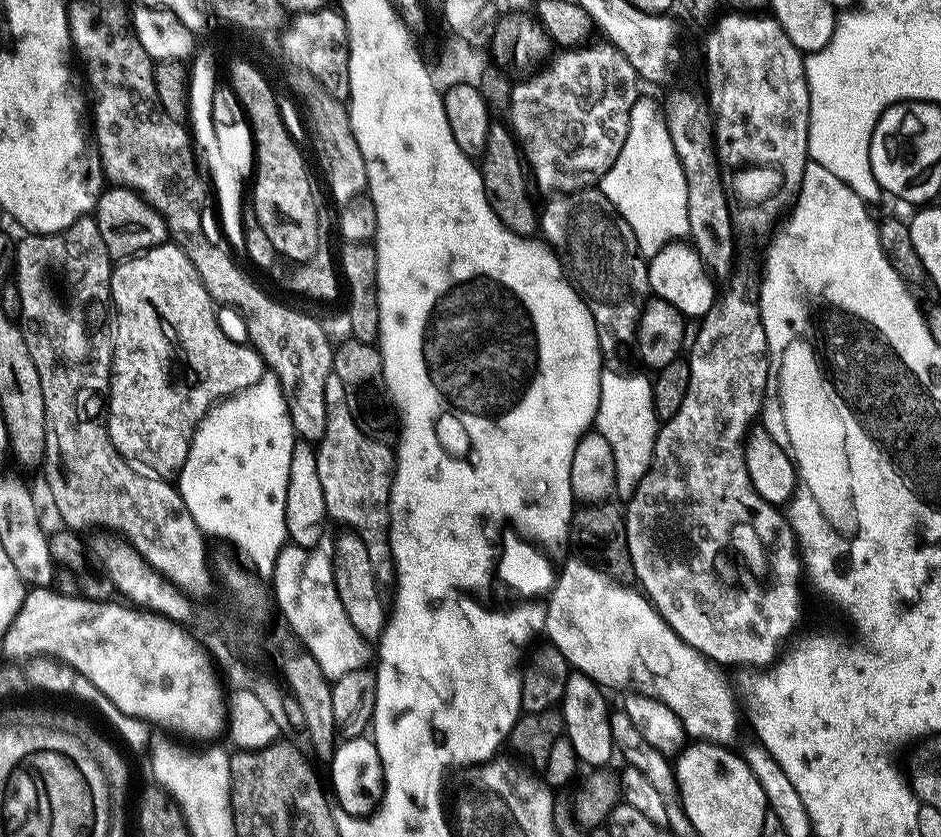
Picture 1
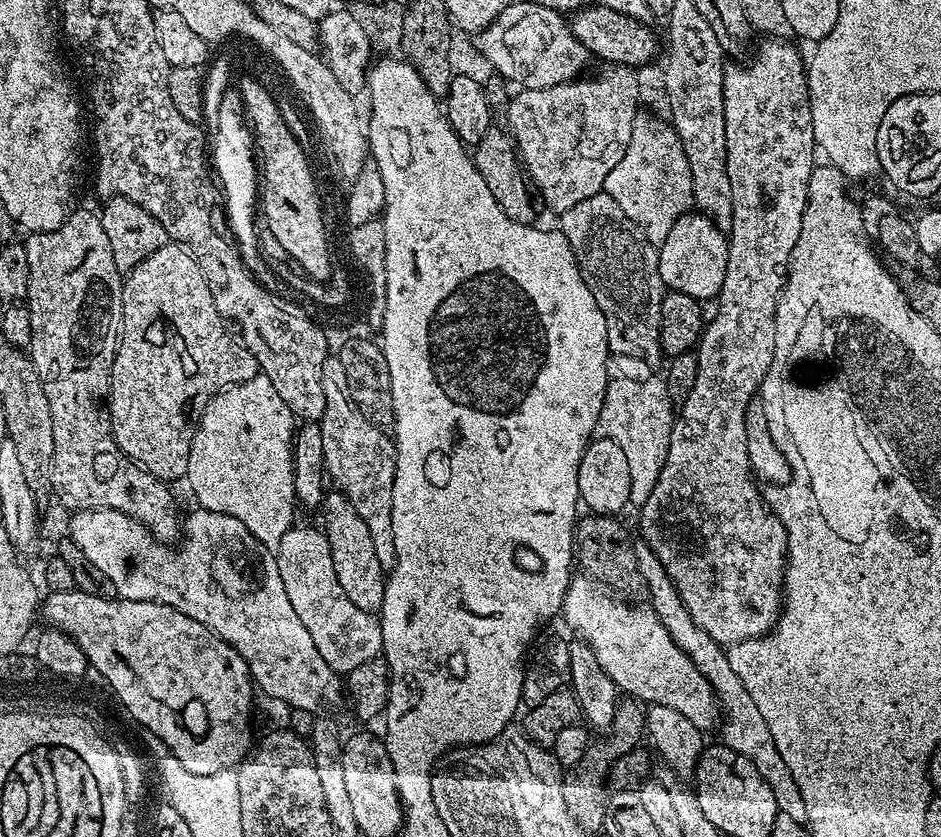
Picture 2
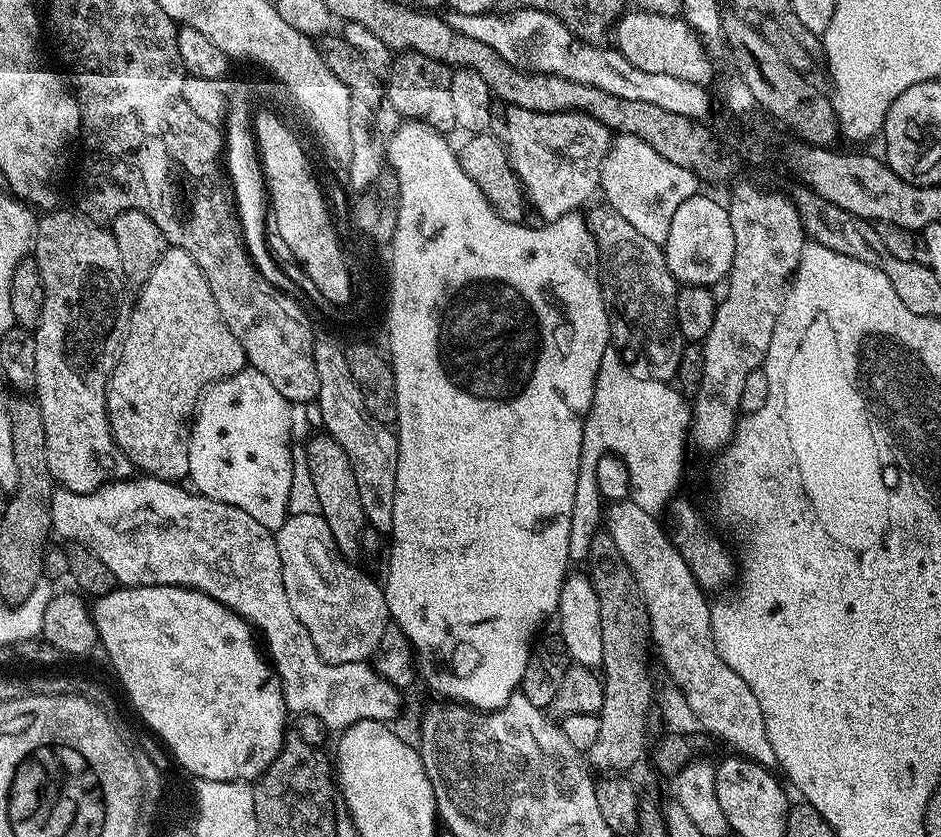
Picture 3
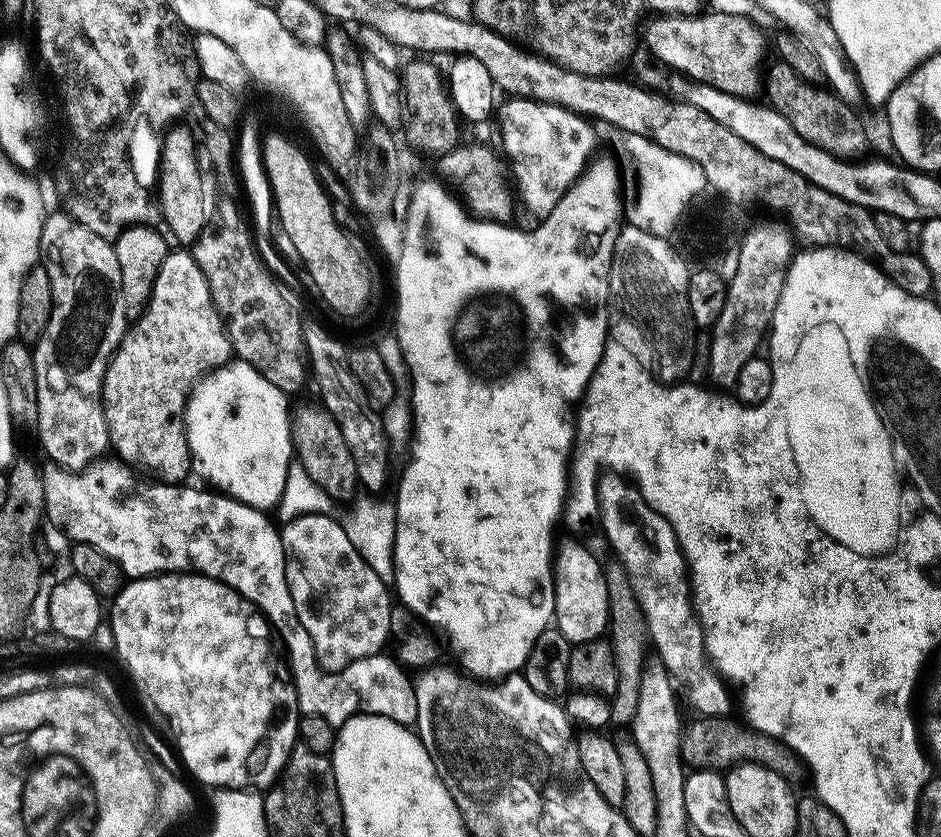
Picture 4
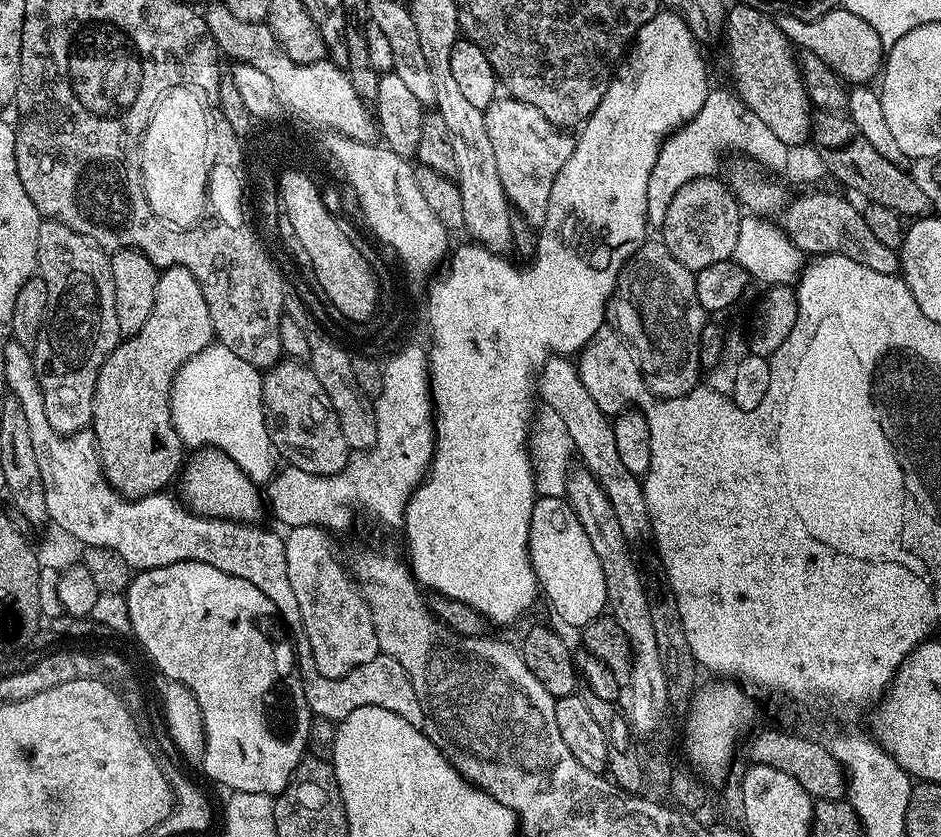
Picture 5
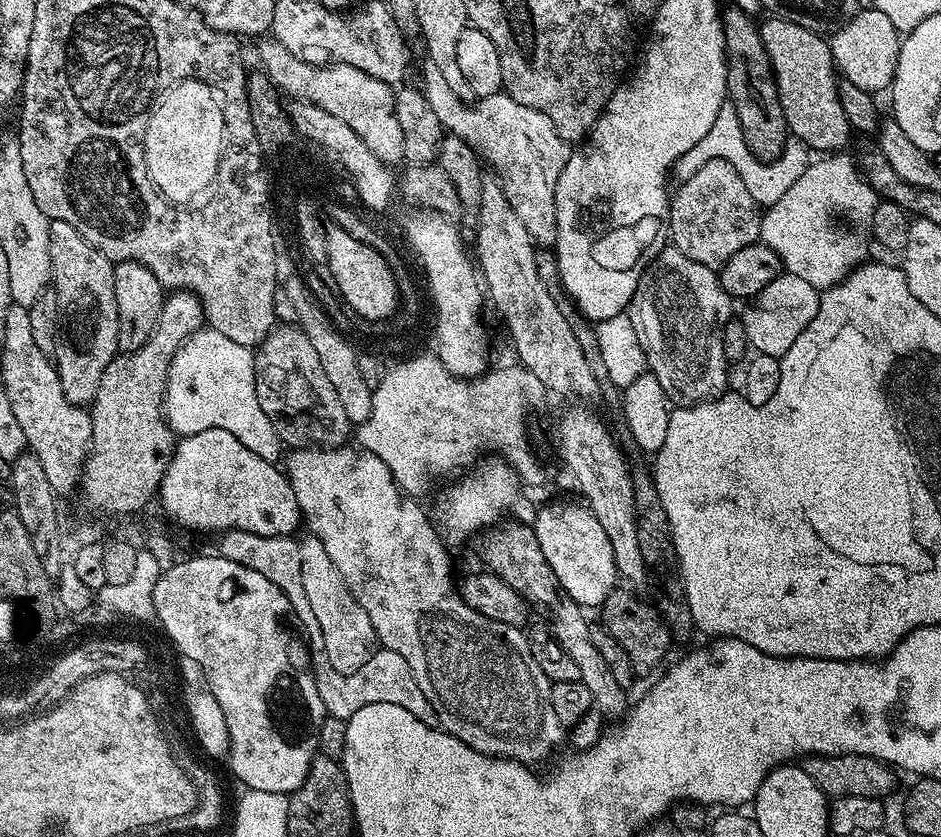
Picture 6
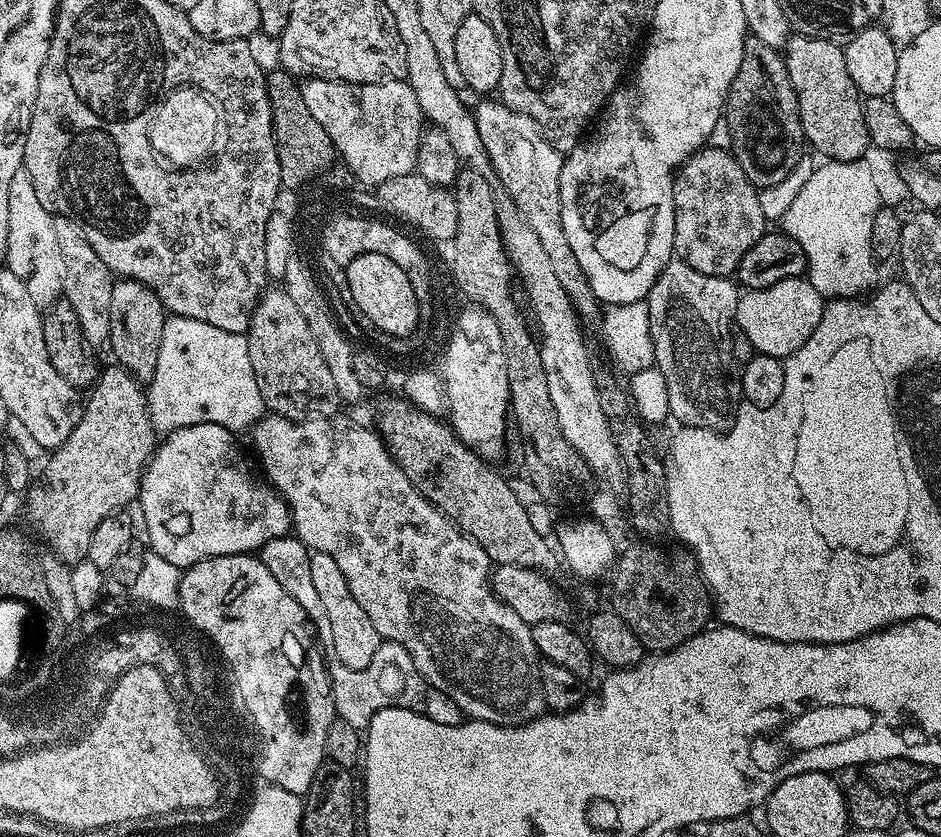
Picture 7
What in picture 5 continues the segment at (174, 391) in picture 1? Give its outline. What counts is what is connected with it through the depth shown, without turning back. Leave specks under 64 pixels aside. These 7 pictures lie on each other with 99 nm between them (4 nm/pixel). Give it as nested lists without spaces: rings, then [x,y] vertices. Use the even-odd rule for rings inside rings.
[[[165,268],[160,273],[160,281],[158,282],[158,294],[154,294],[154,310],[150,314],[150,318],[146,318],[146,326],[142,326],[142,330],[138,330],[138,334],[121,339],[110,355],[106,358],[106,362],[102,366],[102,370],[98,374],[98,382],[96,383],[96,393],[94,394],[94,414],[90,425],[91,431],[94,433],[94,439],[97,448],[100,449],[100,464],[104,468],[104,476],[108,479],[108,483],[120,493],[121,496],[127,496],[130,500],[137,500],[139,496],[154,496],[165,491],[164,488],[168,483],[175,481],[181,475],[182,465],[186,460],[186,449],[184,443],[180,441],[178,430],[172,421],[172,387],[174,380],[181,367],[190,358],[194,358],[203,348],[213,343],[214,333],[212,331],[212,315],[208,309],[208,303],[204,297],[204,289],[200,283],[194,278],[194,274],[190,274],[190,270],[185,268]]]

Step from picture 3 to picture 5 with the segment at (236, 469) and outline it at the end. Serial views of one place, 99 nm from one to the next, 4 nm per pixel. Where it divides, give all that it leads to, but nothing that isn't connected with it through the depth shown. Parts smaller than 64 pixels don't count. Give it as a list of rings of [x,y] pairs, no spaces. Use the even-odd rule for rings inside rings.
[[[209,344],[180,368],[172,387],[172,421],[185,449],[217,448],[238,462],[257,485],[267,485],[278,471],[278,449],[264,410],[261,369],[242,362],[224,344]]]

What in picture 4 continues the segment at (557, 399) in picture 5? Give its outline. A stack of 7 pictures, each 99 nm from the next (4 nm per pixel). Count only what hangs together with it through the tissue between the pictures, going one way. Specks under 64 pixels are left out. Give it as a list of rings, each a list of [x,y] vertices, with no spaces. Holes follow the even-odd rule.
[[[612,470],[605,473],[596,485],[600,524],[613,554],[617,556],[615,559],[628,576],[633,596],[644,616],[647,637],[651,645],[653,642],[656,646],[655,655],[665,664],[673,681],[681,681],[686,686],[688,698],[699,715],[725,715],[730,706],[730,690],[714,671],[705,653],[704,632],[692,606],[684,555],[680,552],[674,530],[623,475]]]

